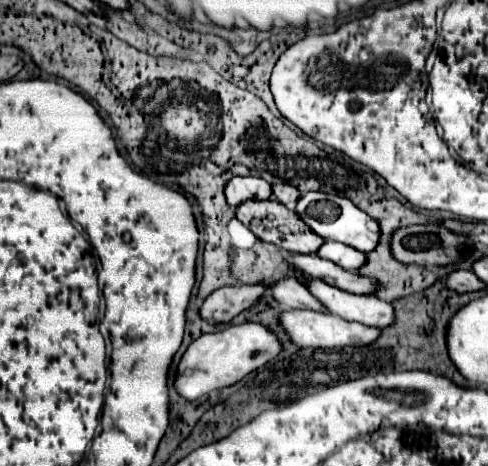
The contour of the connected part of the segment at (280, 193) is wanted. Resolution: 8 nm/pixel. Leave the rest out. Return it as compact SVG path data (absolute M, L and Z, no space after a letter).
M279 182L279 184L273 184L273 196L281 202L281 204L289 204L289 202L297 202L297 196L299 196L299 190L295 188L295 186L291 186L291 184L283 184L283 182Z

